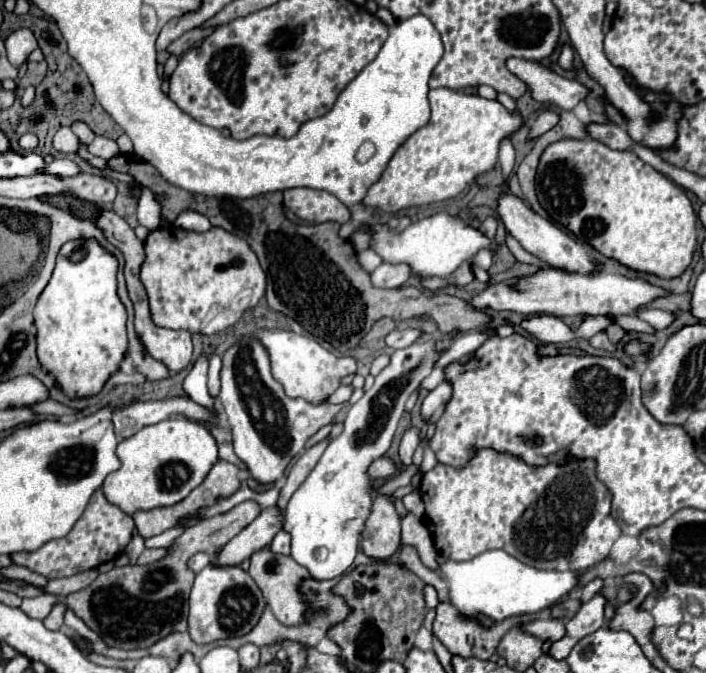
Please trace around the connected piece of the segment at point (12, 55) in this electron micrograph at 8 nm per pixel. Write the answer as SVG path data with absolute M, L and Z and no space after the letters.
M18 29L6 37L6 51L8 51L8 61L14 67L20 67L26 63L28 55L38 47L38 41L34 39L34 33L30 29Z

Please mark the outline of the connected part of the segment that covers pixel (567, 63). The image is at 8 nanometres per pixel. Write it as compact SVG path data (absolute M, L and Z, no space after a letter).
M563 44L560 47L560 55L558 64L565 70L573 68L574 50L568 44Z

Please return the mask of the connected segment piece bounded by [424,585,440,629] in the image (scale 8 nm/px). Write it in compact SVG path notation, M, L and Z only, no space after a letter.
M426 585L426 589L424 589L424 597L426 597L426 609L428 609L424 625L430 629L430 625L432 625L432 621L434 621L434 615L436 615L436 607L438 607L438 603L440 603L440 601L438 601L436 589L434 589L434 587L430 587L430 585Z

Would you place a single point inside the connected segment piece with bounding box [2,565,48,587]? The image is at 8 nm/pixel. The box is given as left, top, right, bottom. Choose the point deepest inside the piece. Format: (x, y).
(16, 572)

